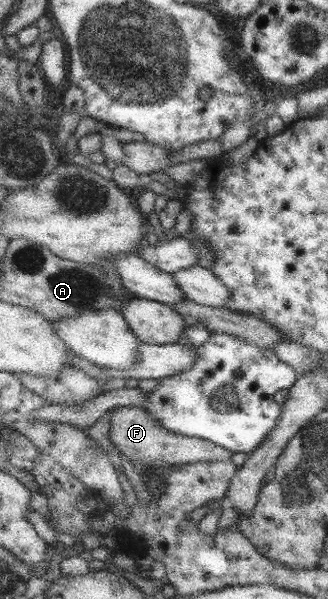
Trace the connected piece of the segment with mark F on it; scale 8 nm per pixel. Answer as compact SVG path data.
M124 406L115 408L109 419L109 439L122 453L141 465L142 463L165 463L165 465L193 464L207 461L227 461L232 459L233 452L216 442L186 437L182 433L172 433L159 424L143 407Z

